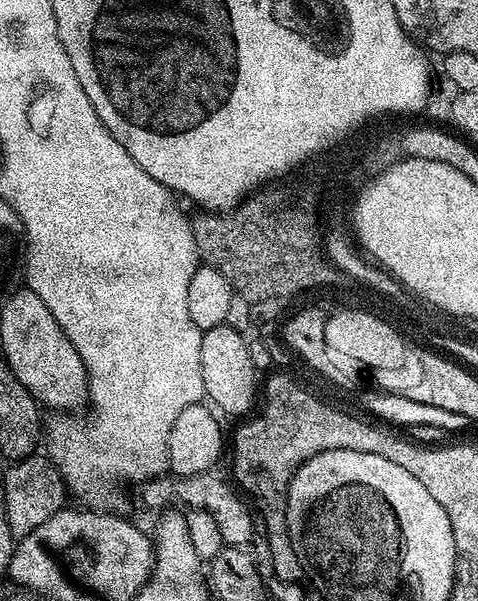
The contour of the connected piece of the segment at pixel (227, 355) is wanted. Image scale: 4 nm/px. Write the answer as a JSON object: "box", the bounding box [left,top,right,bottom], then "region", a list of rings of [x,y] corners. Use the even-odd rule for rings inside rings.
{"box":[200,324,260,416],"region":[[[230,324],[212,326],[212,330],[202,333],[200,370],[204,378],[205,399],[219,413],[227,412],[230,416],[242,416],[253,406],[254,395],[257,392],[259,395],[260,380],[258,384],[258,376],[260,376],[260,372],[252,362],[247,337],[243,333],[237,332]]]}

